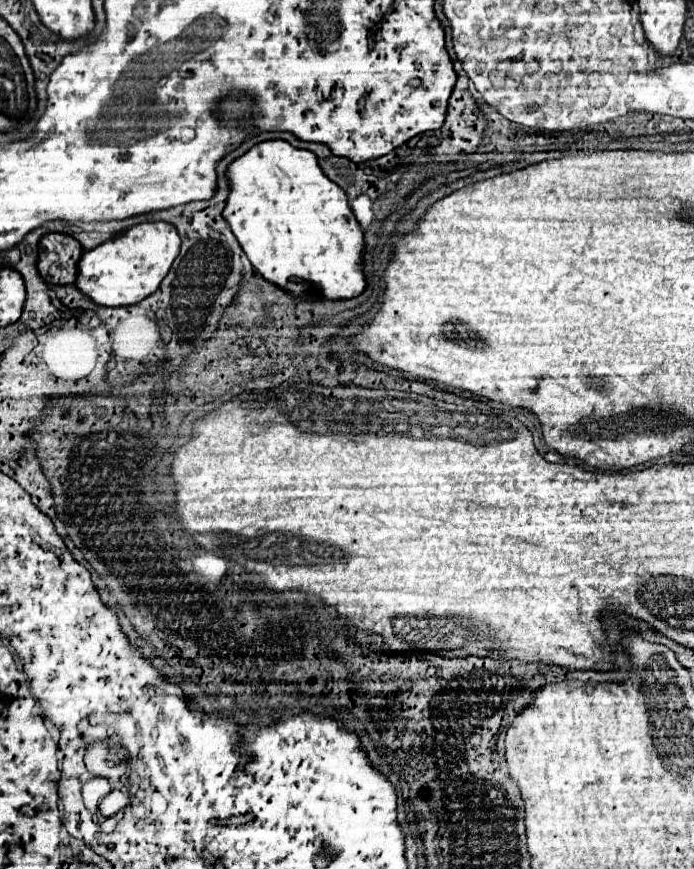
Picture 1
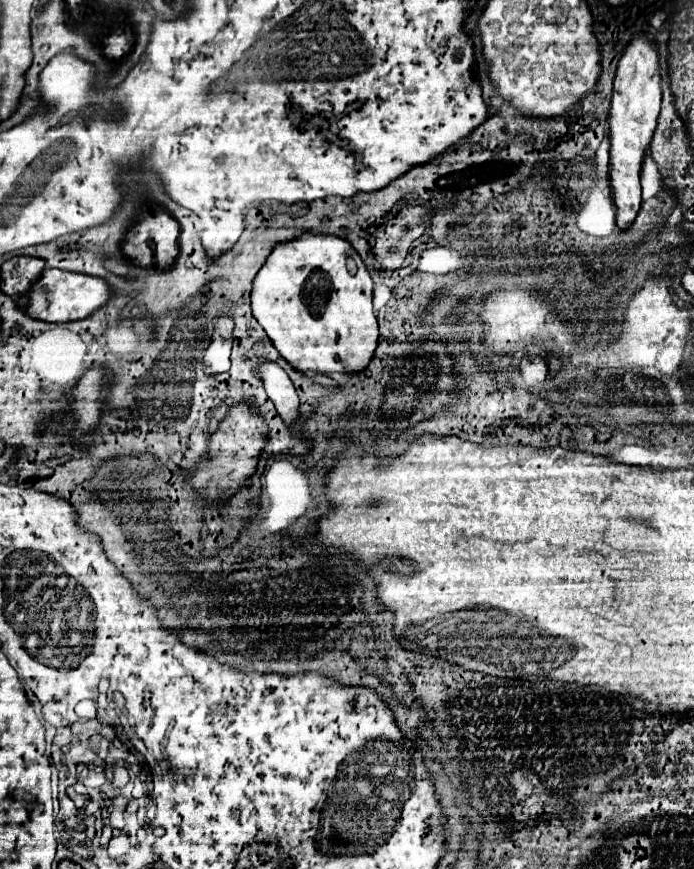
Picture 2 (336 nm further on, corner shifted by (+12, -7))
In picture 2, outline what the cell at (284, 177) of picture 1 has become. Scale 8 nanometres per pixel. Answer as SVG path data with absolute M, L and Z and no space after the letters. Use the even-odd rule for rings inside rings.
M303 233L295 241L279 243L255 277L251 307L253 317L261 323L279 355L301 373L359 373L369 367L375 355L379 329L373 311L373 281L361 257L345 239Z

